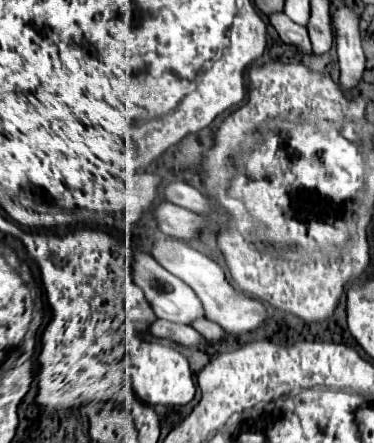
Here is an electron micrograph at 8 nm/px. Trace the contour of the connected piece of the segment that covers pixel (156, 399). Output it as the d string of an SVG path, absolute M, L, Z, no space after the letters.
M131 336L125 342L125 348L127 348L127 356L133 366L131 368L133 370L133 390L145 404L181 406L181 404L187 404L193 400L195 382L193 382L193 374L189 370L189 362L181 352L177 352L169 344L141 340L139 336Z

